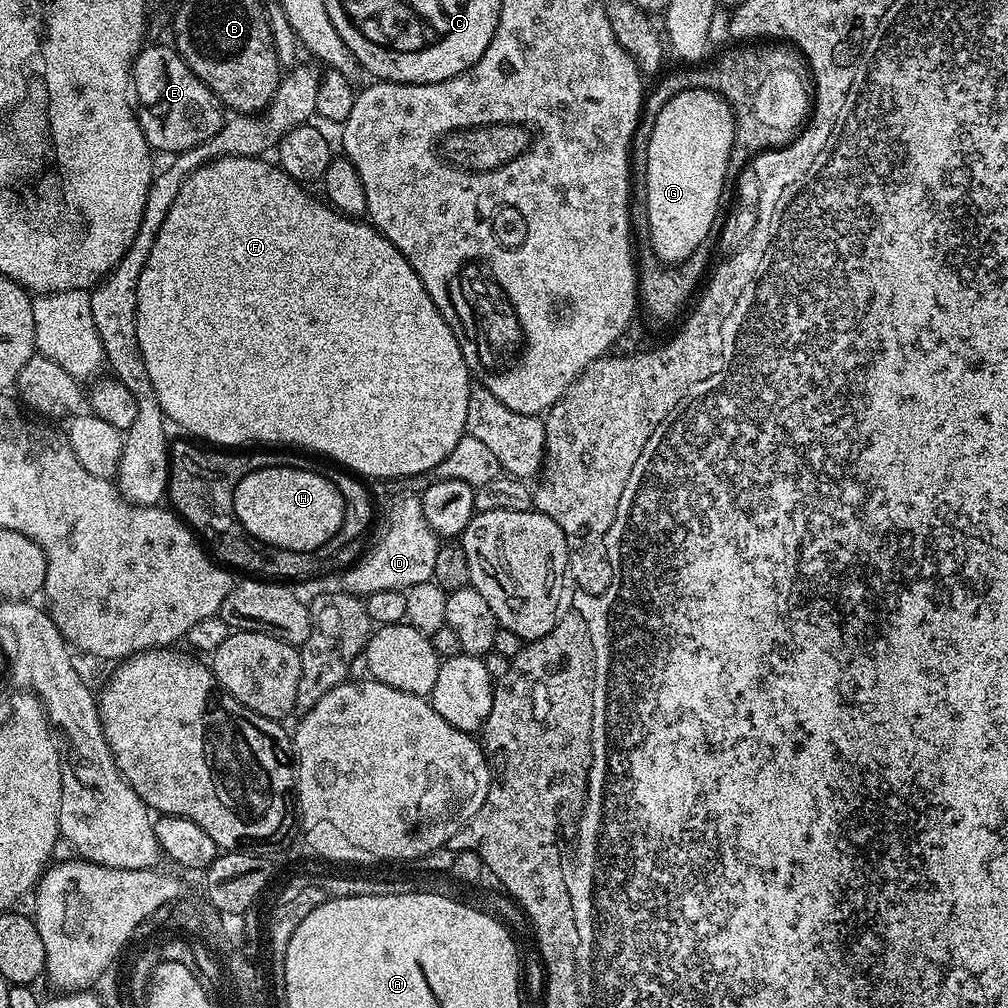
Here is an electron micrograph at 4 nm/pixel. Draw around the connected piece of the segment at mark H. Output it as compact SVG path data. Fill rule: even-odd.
M253 467L237 482L232 495L236 517L261 544L284 548L287 552L315 553L323 548L342 526L344 499L327 475L308 468Z

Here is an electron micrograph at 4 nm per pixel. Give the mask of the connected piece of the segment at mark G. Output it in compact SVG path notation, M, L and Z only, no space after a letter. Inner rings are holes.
M709 88L679 92L662 106L653 122L648 161L642 169L644 200L648 203L648 236L656 251L653 253L665 265L676 266L679 260L695 257L696 247L711 232L713 235L716 211L722 208L720 195L729 179L728 159L735 129L732 109L723 96Z

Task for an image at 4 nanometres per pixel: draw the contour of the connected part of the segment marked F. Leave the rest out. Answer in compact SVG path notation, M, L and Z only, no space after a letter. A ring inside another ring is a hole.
M224 156L221 160L211 160L204 164L194 174L182 182L182 190L178 190L178 198L174 198L174 206L170 206L170 214L162 222L158 230L158 238L154 238L154 246L150 250L150 258L146 258L146 266L142 266L142 278L138 278L138 306L136 307L136 325L138 326L138 346L142 350L142 358L146 362L146 374L150 374L150 382L154 386L156 402L163 410L165 417L176 424L181 424L188 432L193 432L193 437L207 442L212 446L230 446L226 444L240 444L236 446L248 446L244 444L293 444L296 448L309 448L312 452L321 452L329 456L332 462L343 466L347 471L361 477L377 476L380 480L392 480L395 476L416 476L419 472L430 473L436 470L440 463L447 457L458 440L465 436L468 423L466 422L466 410L470 406L470 394L474 387L470 379L470 373L466 362L462 358L462 350L458 346L458 338L450 330L446 318L434 306L426 286L414 274L410 262L400 253L395 246L384 237L371 223L360 218L344 216L335 208L329 206L323 199L315 200L309 189L299 180L284 173L284 169L275 163L267 164L267 159L255 156Z

